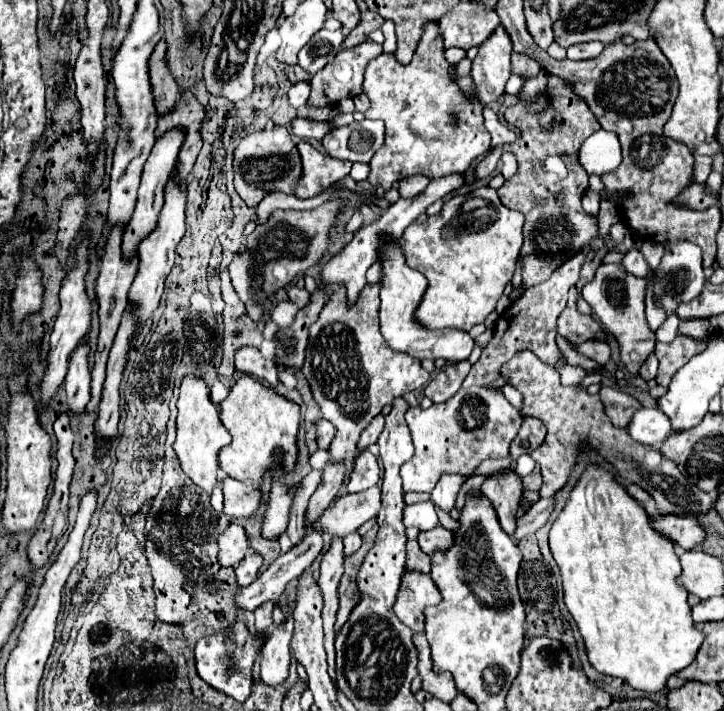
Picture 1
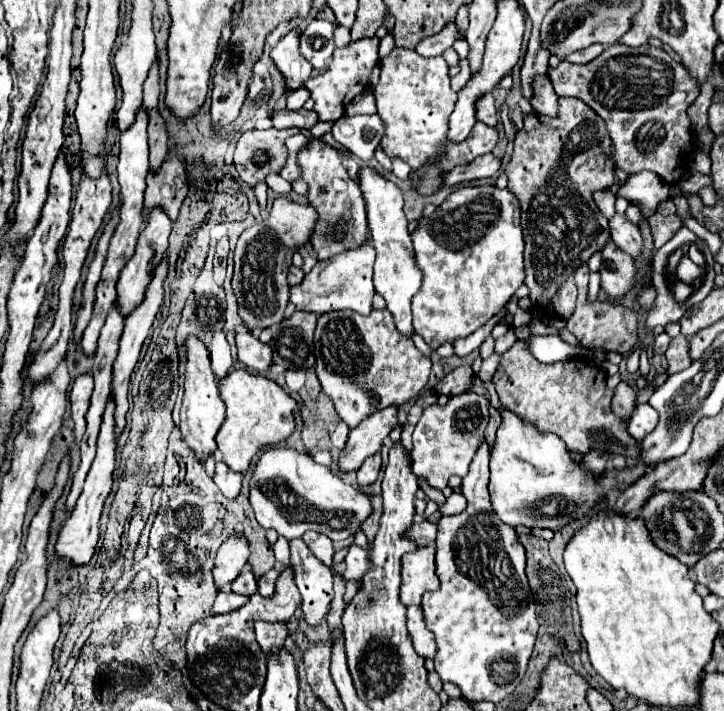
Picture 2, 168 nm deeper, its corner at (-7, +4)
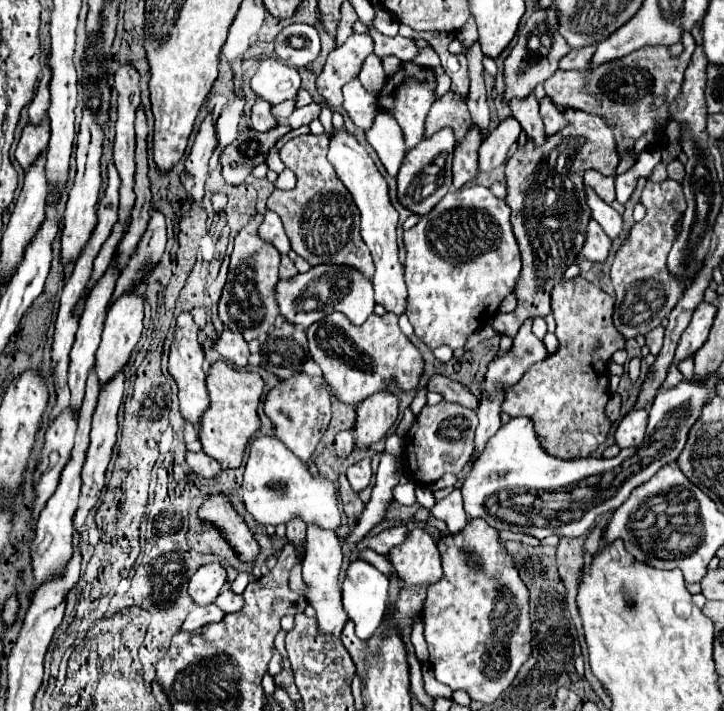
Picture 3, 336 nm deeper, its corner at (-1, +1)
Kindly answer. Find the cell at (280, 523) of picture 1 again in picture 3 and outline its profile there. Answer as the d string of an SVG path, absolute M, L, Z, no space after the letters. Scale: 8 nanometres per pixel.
M258 437L250 443L250 457L246 461L244 481L242 481L242 499L246 511L260 525L288 525L292 519L314 523L318 527L336 531L342 525L342 513L338 503L338 493L334 491L334 483L316 473L312 475L290 449L284 447L276 437Z

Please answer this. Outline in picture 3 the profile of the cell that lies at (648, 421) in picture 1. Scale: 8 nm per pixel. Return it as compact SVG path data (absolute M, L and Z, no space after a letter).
M644 409L638 411L630 411L616 427L616 443L624 449L624 447L634 447L638 443L642 443L644 439L644 431L648 425L648 413Z

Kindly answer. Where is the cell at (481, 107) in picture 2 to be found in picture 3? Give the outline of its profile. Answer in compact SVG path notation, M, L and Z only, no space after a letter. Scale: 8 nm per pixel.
M444 49L444 53L440 53L440 59L442 59L442 67L446 75L452 79L452 91L458 91L458 95L466 99L468 97L468 67L466 67L464 53L452 55Z

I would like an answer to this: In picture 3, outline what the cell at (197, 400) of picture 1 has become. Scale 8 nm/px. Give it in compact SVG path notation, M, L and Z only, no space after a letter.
M180 313L176 331L174 331L174 341L170 347L170 361L168 361L168 373L174 377L178 391L180 391L180 413L182 419L192 423L196 429L202 423L202 415L206 413L206 407L210 407L210 397L206 391L206 371L204 371L204 353L202 345L198 343L198 325L194 323L190 313Z

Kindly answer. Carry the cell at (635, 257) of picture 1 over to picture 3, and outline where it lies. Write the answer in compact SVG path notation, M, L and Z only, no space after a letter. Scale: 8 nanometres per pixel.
M586 187L586 203L592 209L592 217L600 223L606 235L612 241L618 239L618 235L622 233L622 217L610 205L606 205L598 195L594 195L594 191L590 191L588 187Z

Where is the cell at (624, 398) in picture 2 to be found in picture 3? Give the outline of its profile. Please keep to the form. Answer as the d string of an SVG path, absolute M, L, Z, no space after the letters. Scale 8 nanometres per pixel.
M614 393L606 405L606 415L610 417L610 421L618 421L620 419L620 395Z

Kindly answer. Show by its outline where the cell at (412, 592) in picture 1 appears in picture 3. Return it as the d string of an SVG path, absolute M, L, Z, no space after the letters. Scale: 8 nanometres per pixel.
M418 527L408 533L406 541L400 547L394 547L388 553L388 559L394 565L404 589L430 587L442 575L436 541Z

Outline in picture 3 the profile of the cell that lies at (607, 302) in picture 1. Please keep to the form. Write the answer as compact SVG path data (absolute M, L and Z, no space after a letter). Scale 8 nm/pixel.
M592 219L588 223L588 237L586 237L586 243L584 243L584 249L582 249L582 255L592 261L592 263L604 263L608 253L610 253L610 247L612 247L612 241L608 239L608 235L600 229L600 225Z

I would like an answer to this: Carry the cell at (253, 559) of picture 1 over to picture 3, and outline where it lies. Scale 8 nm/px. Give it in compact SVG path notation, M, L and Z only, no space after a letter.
M224 589L218 599L216 599L216 605L222 607L224 613L234 613L238 609L242 609L242 595L230 591L230 589Z

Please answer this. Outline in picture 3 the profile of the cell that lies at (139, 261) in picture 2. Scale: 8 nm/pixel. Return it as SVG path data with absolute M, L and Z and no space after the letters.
M146 275L142 277L142 287L134 291L134 295L124 295L122 299L116 299L112 307L108 309L104 331L102 331L102 343L96 351L96 365L94 371L100 379L100 385L110 381L130 359L132 349L136 347L140 335L142 335L142 317L144 317L144 289L146 289Z

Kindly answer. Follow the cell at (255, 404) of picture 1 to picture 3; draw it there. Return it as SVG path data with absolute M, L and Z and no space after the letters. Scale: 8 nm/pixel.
M216 361L208 371L206 387L210 395L210 407L204 413L202 427L198 431L202 451L214 457L222 467L236 469L242 465L248 443L260 431L258 405L260 405L260 395L264 393L264 381L258 373L232 367L226 361Z

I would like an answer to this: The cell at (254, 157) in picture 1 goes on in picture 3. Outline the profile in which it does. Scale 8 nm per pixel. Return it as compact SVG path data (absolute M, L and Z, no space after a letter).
M282 123L276 129L266 131L266 133L258 133L252 129L252 131L238 135L238 139L234 143L230 143L222 151L222 157L220 157L222 175L224 175L226 183L242 185L256 165L266 163L268 151L288 131L292 131L292 127Z

